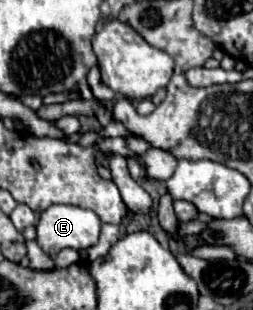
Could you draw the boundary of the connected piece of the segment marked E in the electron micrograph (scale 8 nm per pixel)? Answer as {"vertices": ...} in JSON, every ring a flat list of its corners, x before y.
{"vertices":[[50,206,40,214,36,242,50,256,56,256,62,248,80,252,98,242,100,224,100,218,88,208]]}

